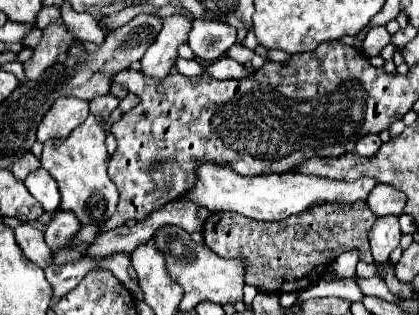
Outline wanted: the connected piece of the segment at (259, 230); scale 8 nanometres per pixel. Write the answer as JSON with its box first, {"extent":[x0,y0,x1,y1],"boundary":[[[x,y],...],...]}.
{"extent":[204,201,376,293],"boundary":[[[356,201],[356,203],[320,203],[312,205],[304,213],[298,213],[294,217],[288,217],[286,221],[274,221],[274,223],[264,223],[264,221],[254,221],[248,217],[242,217],[238,213],[210,213],[208,219],[204,221],[204,243],[218,255],[222,257],[246,257],[246,283],[254,285],[260,291],[266,293],[300,293],[312,285],[316,285],[322,279],[322,269],[326,269],[340,253],[358,249],[360,259],[370,263],[372,253],[368,245],[368,231],[372,229],[376,221],[376,215],[370,211],[366,201]]]}

